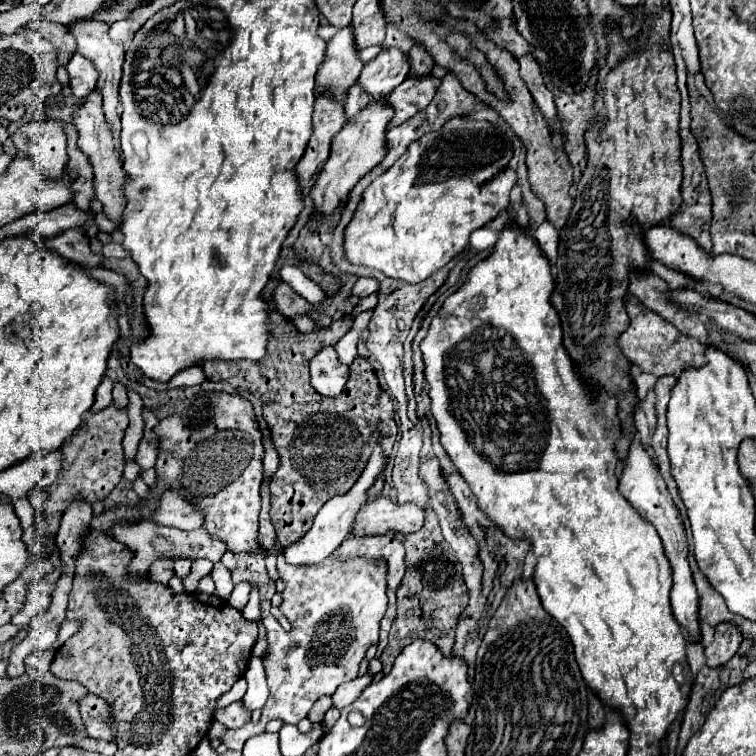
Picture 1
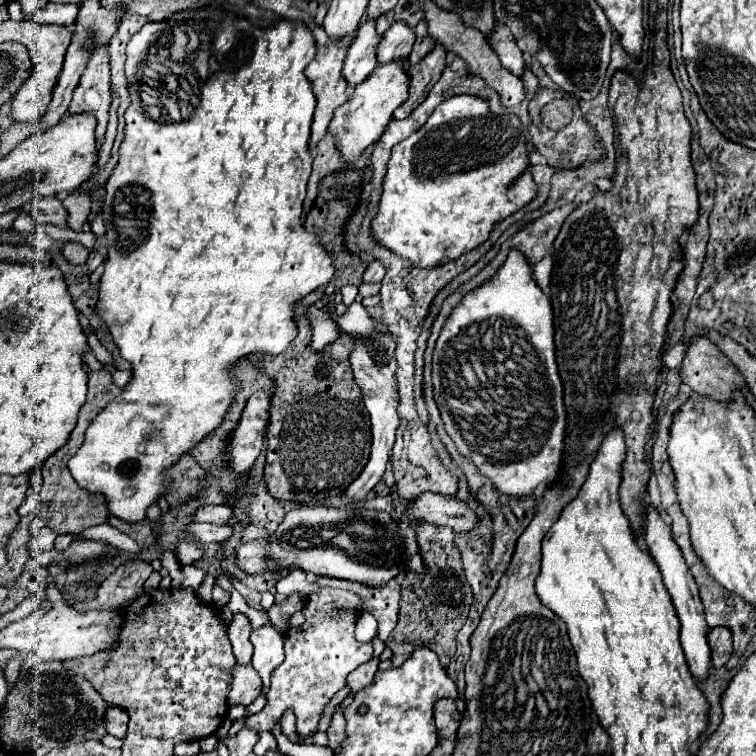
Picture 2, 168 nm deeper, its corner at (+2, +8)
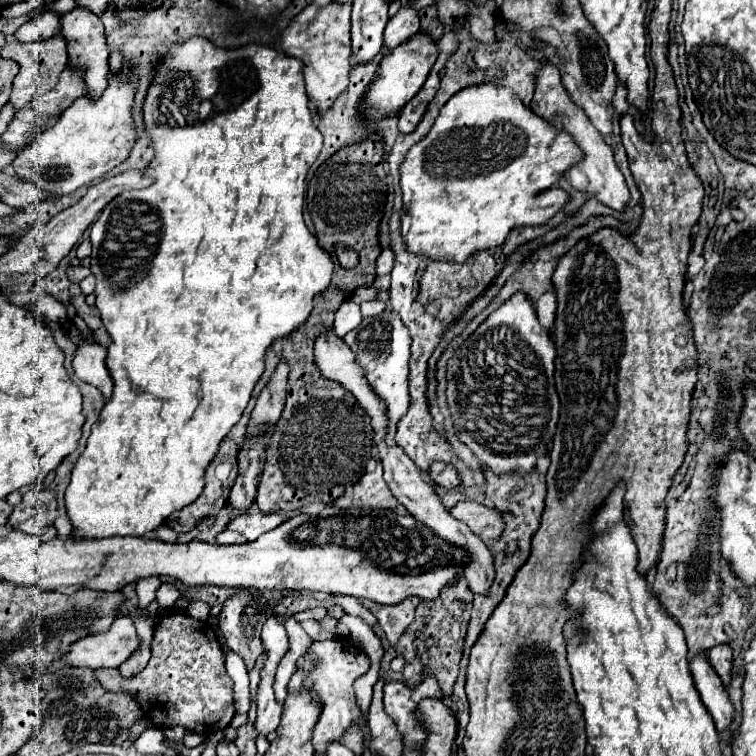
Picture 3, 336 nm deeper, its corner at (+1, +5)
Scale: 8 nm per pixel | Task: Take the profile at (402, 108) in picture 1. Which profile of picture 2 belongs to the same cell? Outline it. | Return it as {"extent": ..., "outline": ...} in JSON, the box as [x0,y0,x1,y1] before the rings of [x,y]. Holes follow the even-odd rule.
{"extent":[395,44,447,120],"outline":[[[437,44],[419,64],[411,66],[409,68],[409,74],[411,74],[411,88],[409,88],[409,100],[403,102],[397,110],[395,110],[395,118],[403,120],[407,118],[425,98],[427,94],[431,92],[431,88],[435,86],[435,82],[441,78],[443,74],[443,68],[445,68],[445,54],[447,50]]]}

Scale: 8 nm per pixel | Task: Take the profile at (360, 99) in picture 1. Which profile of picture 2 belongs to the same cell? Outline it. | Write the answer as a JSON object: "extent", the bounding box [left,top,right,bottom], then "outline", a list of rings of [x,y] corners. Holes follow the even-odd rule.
{"extent":[343,18,381,86],"outline":[[[363,18],[353,42],[349,44],[345,66],[343,66],[343,76],[349,82],[349,86],[361,84],[377,66],[375,64],[375,48],[379,46],[381,34],[375,30],[375,20]]]}

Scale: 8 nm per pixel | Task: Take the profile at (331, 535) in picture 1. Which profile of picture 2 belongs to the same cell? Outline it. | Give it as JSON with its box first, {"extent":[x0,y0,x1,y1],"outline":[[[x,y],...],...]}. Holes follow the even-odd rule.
{"extent":[337,300,399,502],"outline":[[[357,300],[343,316],[337,316],[337,324],[345,334],[355,338],[355,348],[349,354],[349,362],[351,362],[355,382],[361,388],[363,404],[365,404],[367,412],[371,414],[371,434],[373,434],[371,458],[369,458],[365,470],[359,474],[359,478],[345,490],[345,494],[357,502],[357,500],[365,498],[377,482],[381,482],[381,478],[385,474],[387,460],[389,460],[389,452],[395,444],[395,430],[399,428],[399,412],[397,412],[399,392],[397,392],[397,384],[395,384],[395,368],[397,368],[395,338],[387,330],[377,326],[377,322],[367,314],[361,300]]]}

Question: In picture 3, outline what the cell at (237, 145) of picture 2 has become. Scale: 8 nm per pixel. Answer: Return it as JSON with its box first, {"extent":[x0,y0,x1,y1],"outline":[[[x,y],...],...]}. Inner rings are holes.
{"extent":[66,37,334,539],"outline":[[[194,37],[194,39],[184,39],[180,43],[172,43],[172,45],[164,45],[168,47],[168,53],[160,59],[154,61],[154,83],[148,87],[148,93],[146,93],[146,99],[144,99],[144,105],[142,105],[142,113],[144,113],[144,127],[146,127],[146,135],[150,137],[152,141],[152,149],[154,149],[154,157],[152,161],[146,165],[144,169],[144,175],[152,177],[154,183],[148,185],[146,189],[138,189],[138,191],[124,191],[120,193],[116,199],[112,199],[104,209],[102,213],[98,215],[96,223],[92,225],[90,229],[90,241],[92,241],[92,273],[96,275],[96,307],[100,311],[100,317],[102,317],[102,325],[104,329],[108,331],[108,335],[112,337],[112,345],[108,347],[108,357],[106,357],[106,367],[110,369],[110,375],[114,379],[114,395],[112,399],[106,403],[106,407],[102,409],[100,413],[100,419],[96,421],[96,425],[92,425],[92,435],[88,437],[88,443],[86,443],[86,451],[78,457],[74,469],[72,469],[72,479],[70,479],[70,485],[66,489],[66,507],[68,507],[68,513],[70,513],[70,521],[74,525],[74,537],[80,537],[80,539],[98,539],[98,537],[114,537],[114,535],[134,535],[134,537],[142,537],[146,535],[148,531],[154,531],[158,525],[162,525],[168,515],[172,511],[178,511],[180,507],[186,507],[188,503],[192,503],[192,499],[196,499],[196,495],[200,495],[202,487],[204,487],[204,481],[202,481],[202,475],[204,475],[204,467],[208,467],[208,463],[212,461],[212,455],[216,455],[218,451],[218,445],[220,441],[228,435],[228,431],[238,423],[238,419],[242,417],[242,411],[246,409],[248,401],[250,401],[250,395],[252,395],[252,389],[256,385],[256,381],[260,379],[262,371],[264,371],[264,353],[266,349],[276,341],[276,339],[286,339],[290,337],[294,331],[298,331],[300,327],[304,327],[310,311],[312,311],[312,301],[316,295],[322,295],[330,281],[332,281],[332,269],[334,269],[334,263],[332,263],[332,255],[322,249],[318,245],[318,239],[308,231],[306,223],[304,223],[303,217],[303,206],[305,203],[307,182],[306,177],[310,165],[316,161],[316,157],[320,155],[320,149],[322,149],[322,135],[320,131],[314,127],[314,119],[312,119],[312,111],[308,107],[308,95],[306,95],[306,87],[304,87],[304,79],[302,79],[302,69],[304,69],[304,63],[300,63],[300,59],[296,57],[290,57],[286,53],[280,53],[276,49],[270,49],[270,47],[262,47],[262,45],[244,45],[244,47],[238,47],[238,49],[222,49],[222,47],[216,47],[212,41],[208,39],[202,39],[202,37]],[[184,71],[188,71],[188,75],[192,75],[192,83],[180,83],[176,79],[182,79],[184,77]]]}

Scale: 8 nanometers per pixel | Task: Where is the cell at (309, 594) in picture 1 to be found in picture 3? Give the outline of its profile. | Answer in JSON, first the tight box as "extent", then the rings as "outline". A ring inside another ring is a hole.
{"extent":[288,637,370,751],"outline":[[[334,637],[334,639],[326,639],[326,641],[314,641],[308,649],[310,659],[314,661],[312,671],[296,671],[288,683],[288,693],[296,695],[302,693],[306,689],[304,681],[312,679],[312,685],[306,689],[320,705],[320,717],[316,721],[316,725],[312,727],[312,745],[316,751],[326,749],[326,741],[338,741],[340,735],[344,733],[344,729],[352,723],[356,723],[356,701],[354,701],[354,679],[360,677],[364,671],[368,671],[370,667],[370,659],[364,651],[360,651],[360,647],[356,647],[354,643],[350,643],[348,639],[342,637]]]}

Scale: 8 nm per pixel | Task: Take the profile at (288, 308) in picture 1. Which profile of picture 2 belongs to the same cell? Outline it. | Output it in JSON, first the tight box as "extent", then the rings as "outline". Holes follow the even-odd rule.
{"extent":[309,306,339,352],"outline":[[[313,306],[309,310],[309,320],[313,328],[313,338],[309,346],[315,348],[315,352],[323,352],[327,346],[331,346],[339,338],[339,326],[327,310],[319,310]]]}

